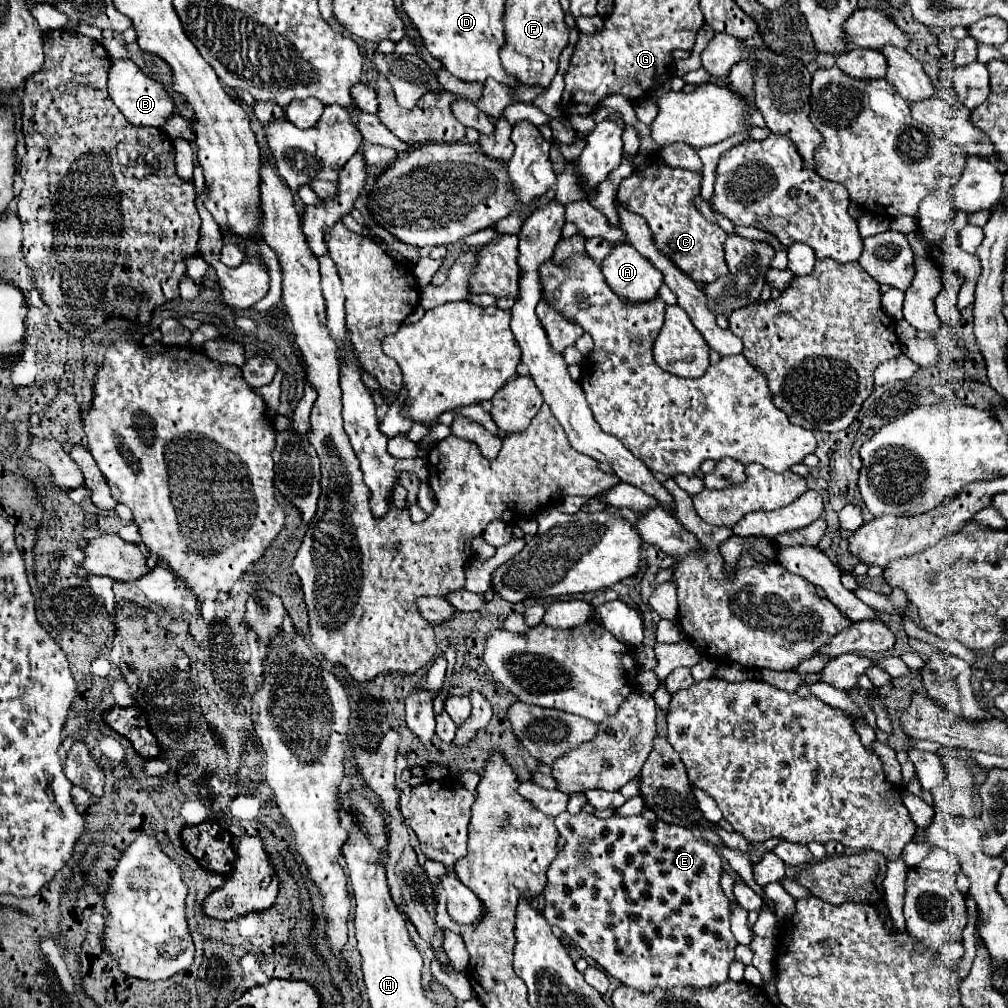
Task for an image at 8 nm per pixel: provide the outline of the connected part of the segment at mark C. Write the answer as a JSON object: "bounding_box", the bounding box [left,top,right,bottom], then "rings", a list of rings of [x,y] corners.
{"bounding_box":[616,157,728,283],"rings":[[[660,157],[652,165],[632,177],[626,177],[616,195],[616,203],[626,211],[644,217],[652,231],[652,241],[660,253],[664,253],[682,273],[696,283],[712,283],[728,273],[724,261],[726,233],[716,225],[710,225],[694,207],[692,197],[700,193],[700,175],[686,169],[672,169]]]}

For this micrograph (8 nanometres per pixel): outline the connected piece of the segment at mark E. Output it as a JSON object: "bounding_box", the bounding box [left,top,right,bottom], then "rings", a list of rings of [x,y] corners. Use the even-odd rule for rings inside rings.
{"bounding_box":[544,811,738,993],"rings":[[[580,811],[578,815],[560,813],[556,817],[556,827],[561,837],[564,837],[564,849],[558,852],[552,865],[548,867],[548,881],[544,887],[544,897],[546,897],[546,909],[544,917],[550,925],[556,925],[562,929],[574,943],[582,947],[582,951],[592,957],[608,975],[618,979],[622,985],[632,987],[642,993],[650,993],[652,989],[672,989],[672,987],[692,987],[692,989],[712,989],[728,979],[728,967],[734,959],[734,947],[738,945],[732,931],[730,931],[730,901],[722,893],[720,887],[720,871],[722,871],[722,861],[710,843],[704,843],[698,839],[690,829],[678,827],[678,825],[668,825],[656,819],[652,813],[640,813],[634,817],[608,817],[608,819],[598,819],[592,813]]]}

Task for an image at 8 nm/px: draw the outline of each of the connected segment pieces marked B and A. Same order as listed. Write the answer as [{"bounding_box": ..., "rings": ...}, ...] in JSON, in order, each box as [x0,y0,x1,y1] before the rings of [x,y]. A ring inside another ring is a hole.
[{"bounding_box":[108,59,174,127],"rings":[[[114,59],[110,69],[108,69],[108,93],[110,99],[114,101],[114,105],[124,113],[124,117],[132,123],[132,125],[154,125],[154,127],[162,127],[162,123],[172,117],[174,113],[174,103],[168,97],[168,93],[164,91],[162,83],[154,81],[152,77],[148,77],[146,73],[142,73],[132,61],[124,61],[124,59]]]},{"bounding_box":[602,243,662,301],"rings":[[[630,243],[614,245],[602,261],[606,283],[622,297],[634,301],[650,301],[662,285],[662,273],[642,257]]]}]

